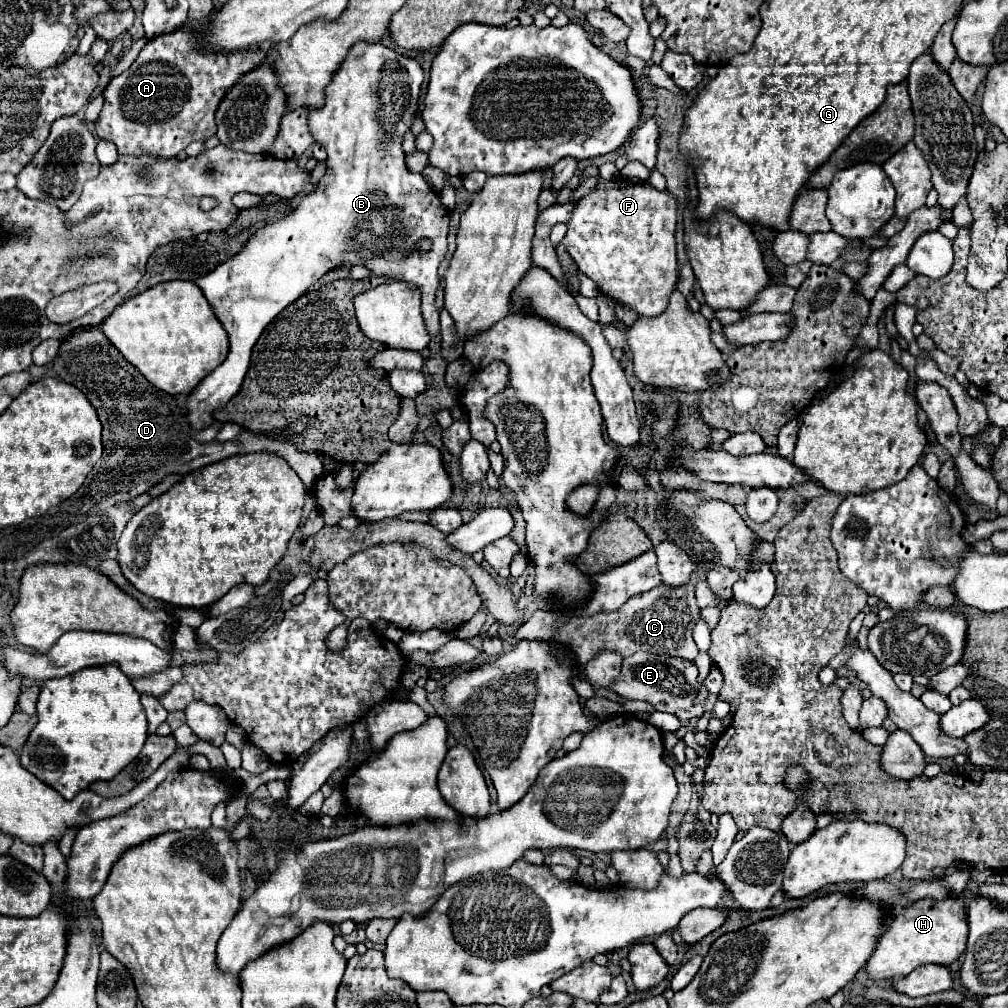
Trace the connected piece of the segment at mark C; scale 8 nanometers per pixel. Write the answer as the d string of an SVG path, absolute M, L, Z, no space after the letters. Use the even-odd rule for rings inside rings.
M695 569L691 579L683 587L659 585L651 591L629 597L617 611L601 611L591 617L555 617L545 609L533 613L533 617L521 623L513 639L553 639L569 647L581 665L587 665L599 651L615 651L621 657L633 655L637 651L659 651L659 655L681 657L695 661L699 649L693 641L693 629L701 619L701 609L695 599L697 581L707 579L703 569Z

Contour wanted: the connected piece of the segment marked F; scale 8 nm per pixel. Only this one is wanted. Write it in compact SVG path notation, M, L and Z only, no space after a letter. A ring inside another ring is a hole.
M595 165L587 167L579 175L579 183L585 179L597 179L597 187L581 197L573 209L573 217L567 223L569 231L563 237L567 253L573 257L577 267L597 283L599 291L613 301L627 305L637 311L639 317L661 315L667 309L669 297L677 285L677 245L675 245L675 223L677 223L677 201L669 191L659 191L649 183L631 183L623 177L603 179Z

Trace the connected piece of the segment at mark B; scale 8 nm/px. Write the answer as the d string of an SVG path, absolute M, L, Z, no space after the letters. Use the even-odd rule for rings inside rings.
M359 41L351 47L345 61L335 71L335 77L325 87L325 105L319 109L309 109L307 121L311 125L311 135L317 145L327 151L327 171L315 183L313 191L303 195L299 205L283 219L257 229L241 247L239 253L231 255L225 263L213 269L209 275L197 279L197 285L205 293L211 309L221 321L229 335L229 355L227 359L203 379L189 395L189 423L197 429L209 427L213 423L211 413L227 403L241 387L243 377L249 369L251 349L259 339L261 331L291 303L309 291L325 273L337 267L365 265L373 275L387 275L389 281L405 281L421 289L423 319L429 337L439 335L439 311L435 307L435 293L439 289L437 269L447 253L447 227L449 211L441 203L439 195L431 189L423 175L411 173L405 163L405 153L401 149L403 137L411 129L419 111L419 93L423 85L421 65L405 57L399 61L399 53L381 45ZM429 241L429 251L417 251L417 243Z

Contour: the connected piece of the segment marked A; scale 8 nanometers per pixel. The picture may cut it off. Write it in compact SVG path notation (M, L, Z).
M179 29L151 39L133 65L113 77L103 91L103 109L95 123L97 137L119 147L121 155L153 153L177 157L191 141L215 135L213 113L237 79L267 59L269 43L259 51L237 51L237 55L203 51L193 33Z

